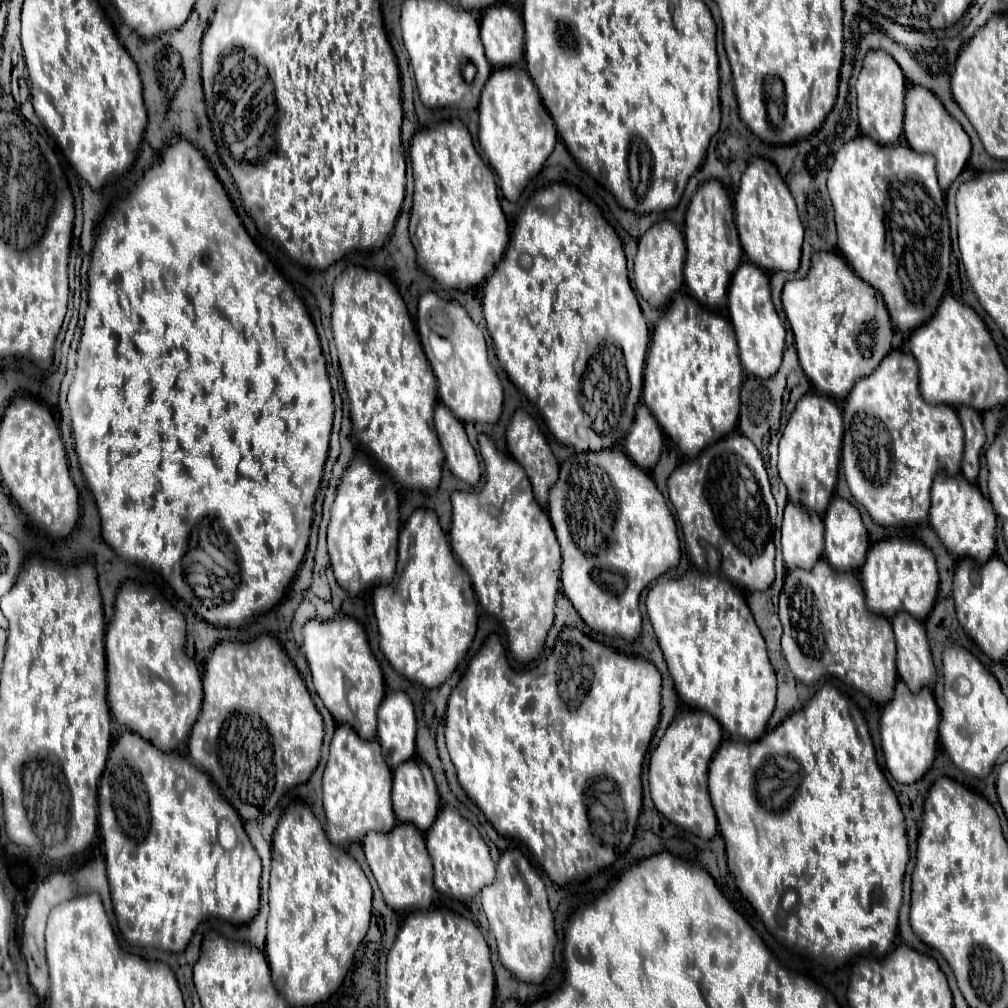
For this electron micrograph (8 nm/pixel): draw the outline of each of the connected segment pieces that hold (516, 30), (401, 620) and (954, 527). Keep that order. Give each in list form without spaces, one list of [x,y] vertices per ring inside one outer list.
[[[504,2],[486,10],[480,22],[480,38],[486,58],[494,68],[514,66],[524,56],[524,30],[520,14]]]
[[[418,508],[404,524],[398,542],[398,568],[392,582],[374,590],[374,616],[380,634],[380,650],[406,680],[424,688],[438,688],[454,672],[458,662],[466,656],[478,622],[478,602],[470,586],[470,576],[454,558],[446,534],[442,532],[438,518],[432,510]]]
[[[936,474],[932,486],[932,508],[930,508],[930,524],[938,534],[940,542],[946,546],[950,554],[956,558],[968,556],[976,564],[986,564],[996,550],[996,514],[990,502],[980,494],[978,486],[970,484],[962,474],[948,476]]]

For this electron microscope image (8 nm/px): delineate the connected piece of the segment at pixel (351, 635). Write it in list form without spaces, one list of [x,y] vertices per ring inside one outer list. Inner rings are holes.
[[[350,616],[328,622],[308,620],[304,626],[302,652],[312,672],[316,692],[334,720],[354,726],[360,738],[374,738],[376,712],[384,698],[384,678],[380,664],[368,646],[364,628]]]

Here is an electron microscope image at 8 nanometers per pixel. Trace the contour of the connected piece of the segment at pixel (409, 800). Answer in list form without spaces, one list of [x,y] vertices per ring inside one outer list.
[[[412,758],[394,770],[392,808],[400,822],[412,822],[426,832],[436,814],[440,798],[430,768],[420,758]]]

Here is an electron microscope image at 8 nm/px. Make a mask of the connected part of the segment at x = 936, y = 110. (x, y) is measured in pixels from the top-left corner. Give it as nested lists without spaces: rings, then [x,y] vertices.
[[[910,86],[906,92],[904,136],[912,150],[926,152],[936,158],[938,182],[940,182],[940,188],[946,192],[950,184],[958,178],[958,174],[966,168],[966,162],[970,156],[970,138],[962,130],[962,126],[946,112],[942,102],[922,86]]]

